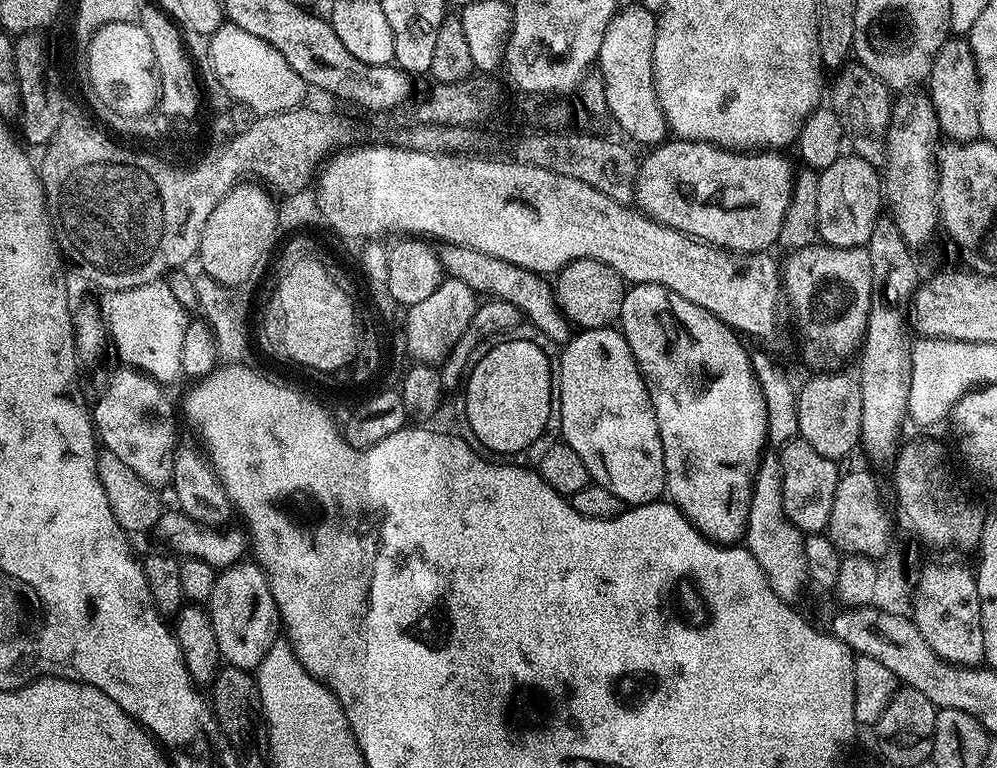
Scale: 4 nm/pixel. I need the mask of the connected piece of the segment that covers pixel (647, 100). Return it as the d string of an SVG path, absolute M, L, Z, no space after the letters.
M638 2L625 3L619 12L611 18L604 31L602 46L598 57L598 71L602 74L602 82L606 86L607 115L616 119L616 124L629 136L629 141L637 140L640 144L655 146L664 143L670 129L660 109L660 103L654 90L652 59L654 58L654 38L656 37L657 13L646 10Z

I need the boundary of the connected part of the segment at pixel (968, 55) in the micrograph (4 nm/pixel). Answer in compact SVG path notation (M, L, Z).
M950 38L945 42L940 53L934 58L934 66L930 66L926 88L931 95L934 114L938 118L941 133L951 143L969 144L981 139L978 118L980 79L972 57L972 48L968 45L967 39Z

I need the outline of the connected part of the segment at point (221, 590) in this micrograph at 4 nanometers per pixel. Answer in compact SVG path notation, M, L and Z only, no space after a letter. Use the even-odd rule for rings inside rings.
M241 562L223 569L216 577L206 608L212 618L214 638L218 638L218 650L231 667L255 670L281 635L282 625L274 594L270 594L264 571L255 562Z

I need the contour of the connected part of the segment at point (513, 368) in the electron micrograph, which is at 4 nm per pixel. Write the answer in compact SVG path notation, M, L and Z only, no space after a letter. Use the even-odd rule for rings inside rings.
M531 342L507 344L506 350L492 352L476 368L476 376L464 393L468 396L470 436L481 449L501 452L504 458L511 457L511 452L524 452L543 434L548 419L553 419L554 364L544 357L543 350Z

